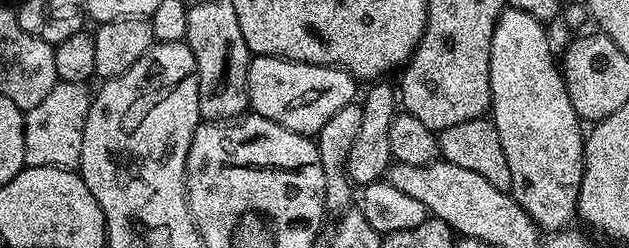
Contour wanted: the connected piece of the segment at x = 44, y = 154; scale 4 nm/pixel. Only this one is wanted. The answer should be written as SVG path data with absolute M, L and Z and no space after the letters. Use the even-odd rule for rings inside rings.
M59 82L36 104L36 108L24 114L24 160L26 166L55 166L65 170L74 170L80 160L80 152L84 144L84 124L88 120L92 101L91 87L85 82Z

